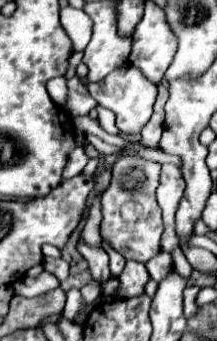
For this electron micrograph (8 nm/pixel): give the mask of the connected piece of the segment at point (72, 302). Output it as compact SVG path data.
M72 289L66 292L66 302L62 315L70 321L78 316L78 314L83 310L84 302L81 296L80 290Z

